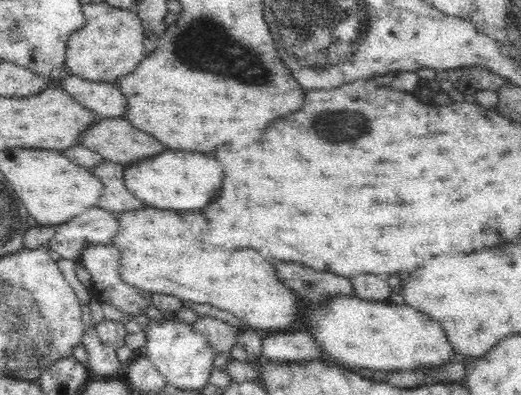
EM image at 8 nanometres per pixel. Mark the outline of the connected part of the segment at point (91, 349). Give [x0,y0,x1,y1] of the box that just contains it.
[80,327,122,379]

